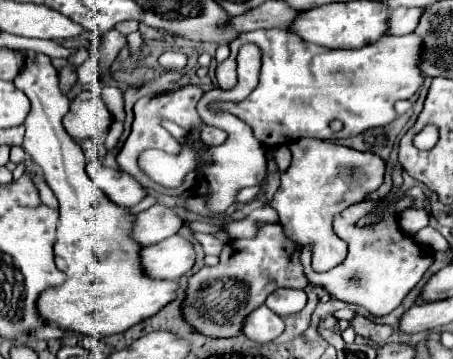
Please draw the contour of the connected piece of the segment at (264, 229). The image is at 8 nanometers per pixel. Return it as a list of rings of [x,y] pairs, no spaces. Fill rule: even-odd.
[[[260,224],[254,238],[242,240],[242,248],[224,248],[216,266],[202,268],[188,278],[182,318],[208,338],[234,338],[242,334],[248,314],[262,306],[266,296],[280,286],[308,286],[300,264],[300,248],[284,236],[280,224]]]

